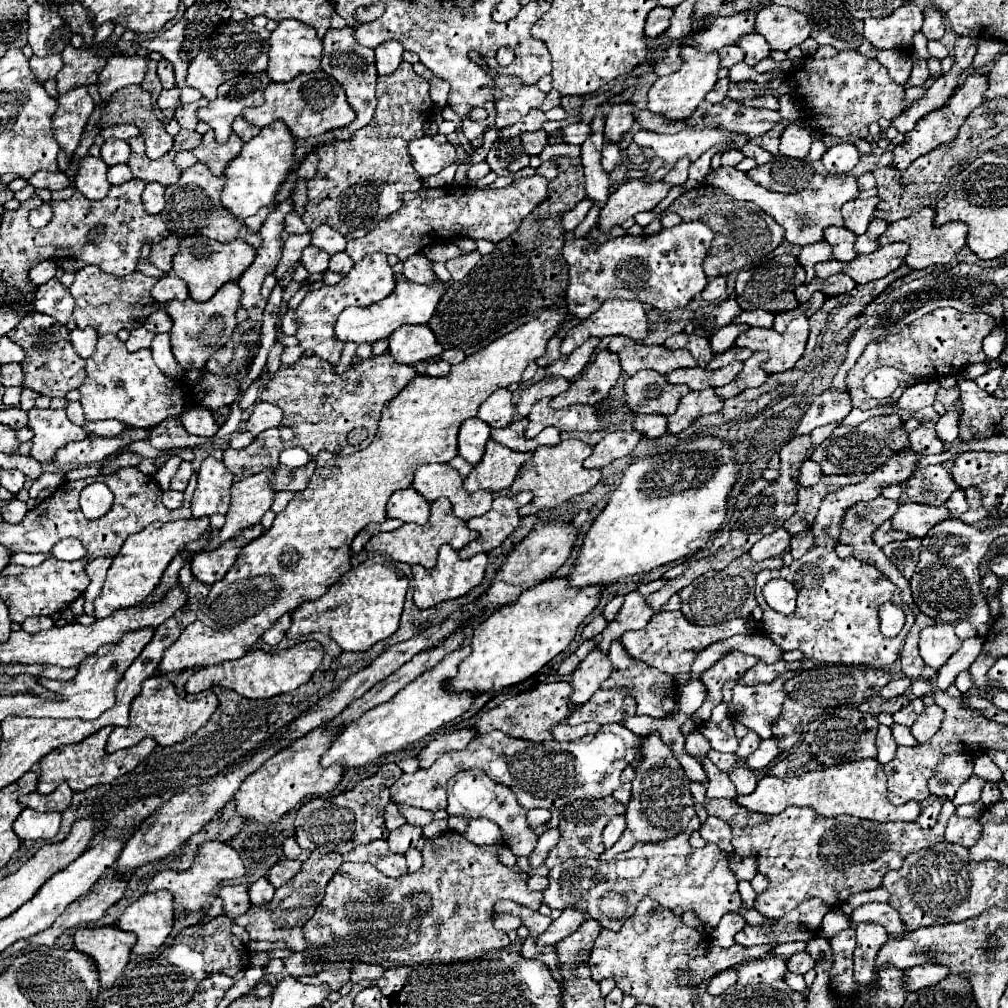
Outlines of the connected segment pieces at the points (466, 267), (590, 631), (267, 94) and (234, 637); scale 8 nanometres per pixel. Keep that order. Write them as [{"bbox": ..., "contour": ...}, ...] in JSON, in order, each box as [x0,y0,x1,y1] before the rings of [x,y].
[{"bbox":[446,251,480,281],"contour":[[[472,251],[472,253],[468,253],[468,255],[448,259],[448,261],[446,261],[446,269],[450,271],[452,279],[458,281],[458,279],[462,279],[466,273],[470,273],[470,269],[478,263],[478,259],[480,259],[480,253],[478,253],[478,251]]]},{"bbox":[582,615,608,639],"contour":[[[600,615],[600,617],[594,617],[584,629],[582,629],[582,639],[594,639],[598,633],[602,633],[604,631],[604,627],[606,627],[608,623],[606,623],[606,619]]]},{"bbox":[242,71,356,139],"contour":[[[324,71],[300,73],[296,79],[286,81],[286,83],[270,83],[264,91],[264,99],[266,101],[262,107],[244,109],[242,117],[258,127],[270,125],[274,119],[280,119],[288,125],[288,129],[292,131],[296,139],[310,139],[310,137],[322,135],[324,131],[346,127],[356,117],[352,107],[348,107],[344,89],[336,83],[336,79],[332,79]]]},{"bbox":[158,311,566,673],"contour":[[[566,311],[540,313],[540,317],[504,335],[502,339],[496,339],[488,347],[466,357],[460,365],[454,365],[446,379],[430,375],[414,377],[400,391],[400,395],[396,395],[382,409],[378,433],[368,449],[362,449],[352,455],[332,455],[328,451],[320,451],[316,455],[316,469],[308,487],[296,493],[288,507],[276,515],[270,531],[242,547],[236,563],[226,573],[226,577],[210,587],[210,595],[206,603],[200,607],[196,621],[186,627],[186,631],[178,637],[178,641],[172,647],[164,651],[162,661],[158,665],[158,673],[184,671],[222,663],[228,659],[240,659],[252,649],[260,635],[284,613],[292,613],[304,599],[318,599],[320,595],[324,595],[326,587],[336,583],[344,573],[352,569],[350,543],[356,537],[356,533],[362,531],[362,527],[366,527],[368,523],[382,523],[386,519],[386,503],[390,495],[398,489],[408,489],[412,485],[416,467],[420,467],[422,463],[448,463],[452,457],[458,455],[456,435],[460,425],[468,417],[476,417],[478,407],[496,389],[510,387],[512,383],[518,383],[522,379],[522,373],[528,367],[528,363],[544,355],[548,339],[558,331],[560,323],[566,321],[566,315]]]}]

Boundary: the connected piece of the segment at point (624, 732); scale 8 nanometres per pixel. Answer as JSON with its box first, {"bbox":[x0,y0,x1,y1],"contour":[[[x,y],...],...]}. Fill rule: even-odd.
{"bbox":[390,725,640,811],"contour":[[[604,725],[596,735],[588,735],[576,741],[526,741],[512,739],[500,731],[490,731],[488,735],[478,735],[466,749],[444,753],[430,769],[418,769],[408,775],[402,773],[390,787],[390,797],[398,805],[420,807],[428,811],[446,809],[446,783],[460,771],[480,769],[494,783],[508,785],[518,803],[524,809],[560,809],[576,799],[604,799],[620,787],[620,775],[624,767],[640,761],[640,737],[632,735],[624,725]]]}

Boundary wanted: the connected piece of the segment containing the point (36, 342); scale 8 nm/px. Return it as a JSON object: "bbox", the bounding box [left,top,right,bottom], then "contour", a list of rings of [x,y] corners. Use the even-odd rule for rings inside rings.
{"bbox":[8,323,86,397],"contour":[[[20,323],[18,327],[14,327],[8,333],[8,337],[26,351],[26,359],[22,363],[24,387],[30,387],[30,389],[34,389],[42,395],[48,395],[48,397],[64,397],[68,391],[78,389],[84,383],[86,363],[84,363],[84,359],[80,359],[74,353],[72,345],[68,343],[66,325],[58,323],[58,325],[52,325],[50,329],[42,329],[38,325],[26,327],[24,323]]]}

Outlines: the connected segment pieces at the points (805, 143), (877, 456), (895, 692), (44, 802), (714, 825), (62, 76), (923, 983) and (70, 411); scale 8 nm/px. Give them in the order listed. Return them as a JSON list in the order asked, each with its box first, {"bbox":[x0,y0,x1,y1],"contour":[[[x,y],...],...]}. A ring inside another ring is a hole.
[{"bbox":[780,125,812,159],"contour":[[[790,125],[784,129],[780,137],[780,155],[794,157],[794,159],[804,159],[808,155],[812,143],[812,135],[808,129],[800,125]]]},{"bbox":[812,415,902,475],"contour":[[[880,415],[870,417],[858,427],[836,427],[828,439],[812,453],[812,461],[820,463],[824,475],[856,475],[856,473],[872,473],[882,467],[894,451],[886,445],[888,435],[902,427],[902,419],[898,415]]]},{"bbox":[880,677,912,699],"contour":[[[904,677],[904,679],[892,679],[888,685],[884,685],[882,689],[880,689],[880,697],[884,697],[884,699],[890,699],[890,697],[898,697],[898,695],[904,695],[906,691],[908,691],[908,687],[912,685],[912,681],[908,679],[908,677]]]},{"bbox":[20,783,72,811],"contour":[[[62,783],[56,791],[52,791],[50,795],[40,795],[36,791],[26,793],[20,797],[20,803],[24,807],[36,809],[36,811],[64,811],[72,801],[72,789],[68,787],[68,783]]]},{"bbox":[700,817,732,855],"contour":[[[708,817],[706,823],[700,827],[700,837],[708,843],[716,843],[722,851],[726,851],[728,855],[732,855],[732,845],[730,845],[730,839],[732,839],[732,833],[730,833],[730,825],[724,823],[722,819],[718,817]]]},{"bbox":[56,45,106,95],"contour":[[[68,45],[62,53],[64,65],[56,75],[58,95],[64,95],[72,87],[78,87],[78,85],[96,83],[98,73],[106,63],[106,59],[100,59],[100,53],[102,53],[102,49],[92,53],[88,49],[76,49],[76,47]]]},{"bbox":[904,963,948,993],"contour":[[[924,963],[918,967],[904,969],[904,991],[912,993],[924,987],[932,987],[940,983],[946,975],[948,975],[948,969],[942,965],[934,965],[934,963]]]},{"bbox":[65,401,86,426],"contour":[[[79,401],[68,402],[68,405],[65,410],[70,421],[79,426],[84,426],[86,419],[84,417],[83,408]]]}]

